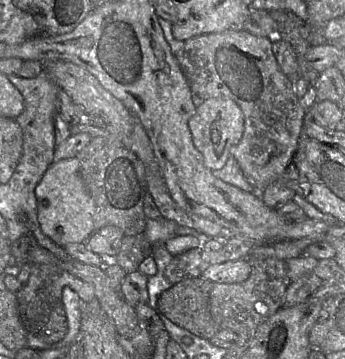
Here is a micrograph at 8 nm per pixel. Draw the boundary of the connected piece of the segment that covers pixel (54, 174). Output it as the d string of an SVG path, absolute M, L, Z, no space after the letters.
M78 157L54 161L36 187L37 218L42 233L60 247L85 243L95 232L96 203L80 174Z

